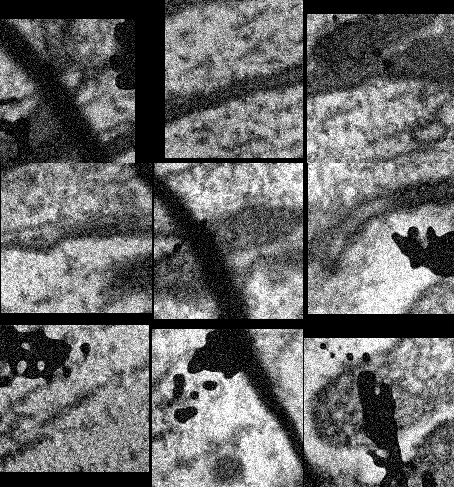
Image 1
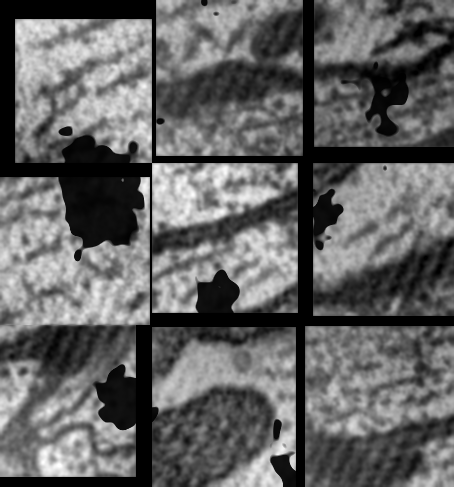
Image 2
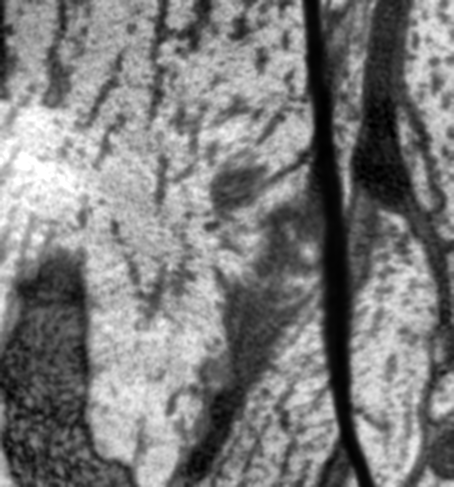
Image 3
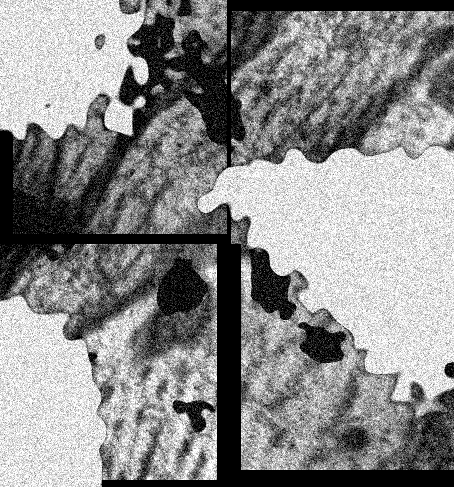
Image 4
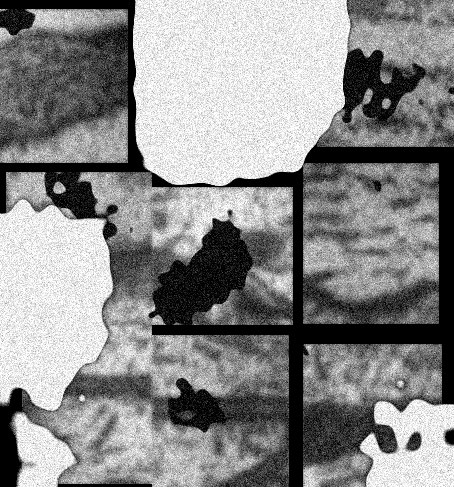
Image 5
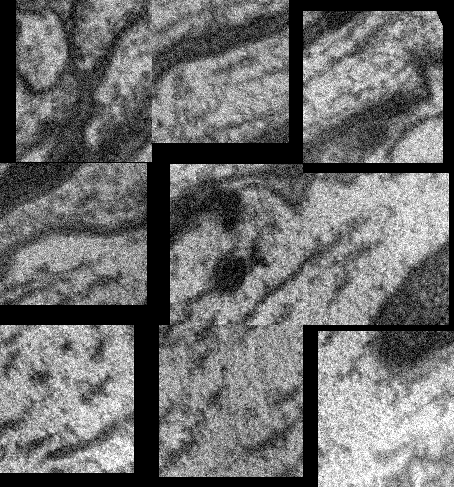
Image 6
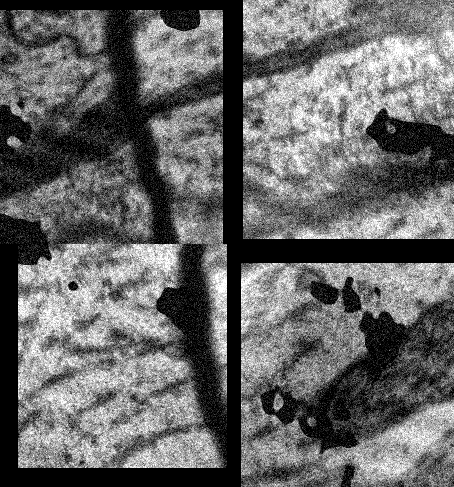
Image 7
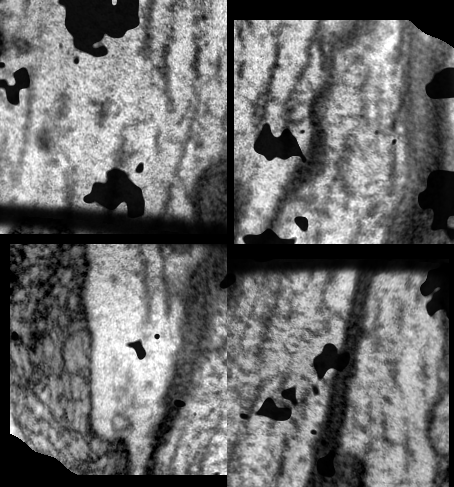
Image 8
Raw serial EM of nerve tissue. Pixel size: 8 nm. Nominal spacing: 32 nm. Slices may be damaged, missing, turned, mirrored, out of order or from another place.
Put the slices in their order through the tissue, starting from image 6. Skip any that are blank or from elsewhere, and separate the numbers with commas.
6, 3, 5, 7, 2, 8, 4, 1

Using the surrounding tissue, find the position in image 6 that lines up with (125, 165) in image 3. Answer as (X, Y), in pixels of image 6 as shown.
(266, 371)

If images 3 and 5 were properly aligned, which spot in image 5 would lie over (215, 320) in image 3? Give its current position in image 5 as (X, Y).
(143, 234)

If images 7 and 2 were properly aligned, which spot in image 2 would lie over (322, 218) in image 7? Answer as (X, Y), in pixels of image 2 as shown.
(449, 258)

